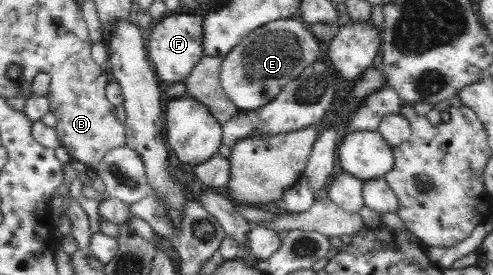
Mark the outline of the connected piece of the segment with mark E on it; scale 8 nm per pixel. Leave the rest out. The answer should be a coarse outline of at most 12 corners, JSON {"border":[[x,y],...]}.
{"border":[[302,22],[254,29],[223,57],[241,110],[269,104],[320,57]]}

